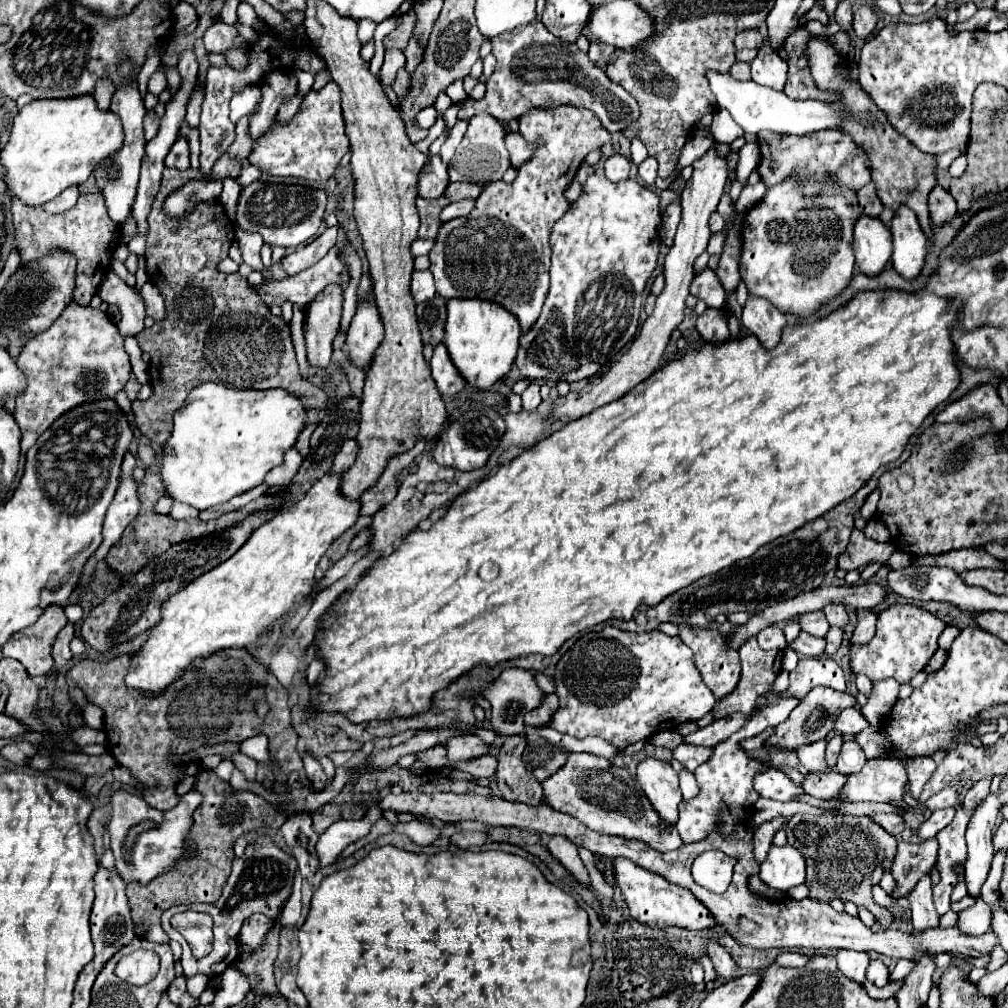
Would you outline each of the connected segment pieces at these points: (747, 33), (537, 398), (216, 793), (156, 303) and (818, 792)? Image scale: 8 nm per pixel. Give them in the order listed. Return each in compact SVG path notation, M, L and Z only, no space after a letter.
M745 29L735 37L735 61L743 61L743 63L751 63L763 43L763 35L757 29Z
M529 381L529 387L521 393L523 399L523 409L525 411L533 411L539 403L541 403L541 395L539 395L539 383Z
M199 771L197 781L193 785L203 795L201 805L195 811L193 831L189 839L197 845L197 855L193 859L181 861L169 875L159 875L147 887L129 885L127 887L127 901L131 907L131 917L135 925L135 935L155 943L169 943L165 941L165 931L161 927L161 915L165 909L173 905L189 905L189 903L215 903L221 897L221 891L231 873L233 861L233 841L247 833L259 829L279 829L287 821L287 813L277 811L269 805L263 797L251 791L235 791L227 781L221 781L215 771Z
M145 283L141 287L141 297L145 301L145 313L147 317L153 317L155 321L165 321L167 319L167 311L165 311L165 299L159 293L159 289L153 283Z
M835 771L805 775L807 793L817 797L817 799L823 799L823 801L837 799L845 783L847 783L847 777L841 775L841 773L835 773Z

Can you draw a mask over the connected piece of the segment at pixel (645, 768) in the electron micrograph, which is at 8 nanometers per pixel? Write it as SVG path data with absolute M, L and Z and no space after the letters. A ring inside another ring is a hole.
M645 759L637 767L637 783L641 785L649 803L657 811L661 827L663 829L675 827L679 819L679 803L683 799L679 779L673 767L657 759Z

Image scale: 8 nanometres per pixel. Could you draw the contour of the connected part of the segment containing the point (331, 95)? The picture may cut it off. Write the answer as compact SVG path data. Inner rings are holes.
M329 81L323 89L311 89L299 111L285 123L273 119L269 129L253 141L249 163L261 173L277 177L303 177L313 181L327 181L333 177L339 161L349 149L349 139L345 139L345 121L341 108L341 91L337 83Z

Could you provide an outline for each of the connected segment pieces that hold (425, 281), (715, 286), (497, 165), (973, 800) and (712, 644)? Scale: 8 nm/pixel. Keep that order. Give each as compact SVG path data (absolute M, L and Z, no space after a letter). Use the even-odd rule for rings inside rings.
M413 271L411 295L413 295L415 303L429 301L435 297L435 281L433 281L431 271Z
M711 269L701 271L693 279L689 291L691 291L693 297L705 301L705 305L709 309L719 309L719 307L725 305L725 291L723 291L723 287L721 287L715 271L711 271Z
M477 113L467 127L465 139L455 151L455 157L449 161L449 177L451 181L467 181L467 183L493 183L503 177L503 173L511 167L509 151L505 147L505 127L499 119L489 113Z
M983 779L981 783L977 783L975 787L971 787L967 791L967 795L963 799L963 807L967 811L975 811L983 803L983 799L989 795L989 783L991 783L991 779Z
M679 625L679 637L693 649L697 669L713 695L717 699L729 695L729 691L737 687L741 665L739 653L725 649L725 635L713 629L691 629Z

